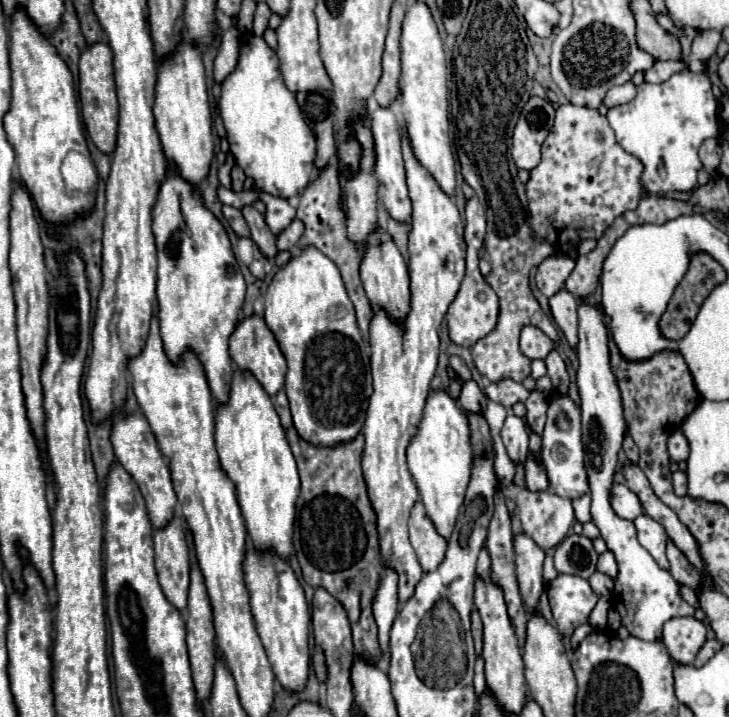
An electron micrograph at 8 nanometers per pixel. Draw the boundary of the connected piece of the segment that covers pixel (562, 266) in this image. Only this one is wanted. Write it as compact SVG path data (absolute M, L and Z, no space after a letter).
M549 256L549 258L545 258L537 268L537 276L535 276L537 288L547 298L551 298L553 294L557 294L559 290L565 288L565 280L571 274L573 266L575 266L575 260L569 258L569 256Z

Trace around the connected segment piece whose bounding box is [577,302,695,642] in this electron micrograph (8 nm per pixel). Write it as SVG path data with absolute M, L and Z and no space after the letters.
M579 304L579 370L577 370L577 386L581 396L581 414L583 414L583 444L585 444L585 468L589 476L589 490L591 490L591 516L595 526L601 532L607 548L613 552L617 560L617 576L611 602L621 614L623 626L629 630L631 636L641 640L659 640L661 628L667 620L677 616L693 616L695 608L689 606L679 592L679 584L673 576L659 568L653 556L637 542L637 530L631 520L619 518L611 508L611 486L617 468L617 456L625 438L625 418L623 418L623 404L621 392L617 388L617 380L609 366L609 346L607 346L607 328L603 322L601 312L587 304Z

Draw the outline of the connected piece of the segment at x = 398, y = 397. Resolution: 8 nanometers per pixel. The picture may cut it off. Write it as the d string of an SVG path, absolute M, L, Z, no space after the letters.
M403 138L403 158L409 196L413 202L409 234L411 312L407 320L399 324L393 322L383 310L375 310L369 340L373 396L369 400L367 418L363 426L363 480L367 484L369 500L377 514L377 534L383 562L399 576L399 604L405 604L413 596L415 586L423 576L423 570L407 536L409 510L419 500L419 492L407 468L405 450L417 434L423 408L429 396L429 384L435 374L439 356L439 324L465 276L463 220L455 202L417 162L407 138Z

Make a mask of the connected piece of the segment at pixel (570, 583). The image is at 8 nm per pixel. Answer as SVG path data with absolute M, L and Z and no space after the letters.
M559 574L547 584L547 596L557 630L563 636L571 636L573 630L589 620L591 610L597 604L597 594L589 582L581 576Z

